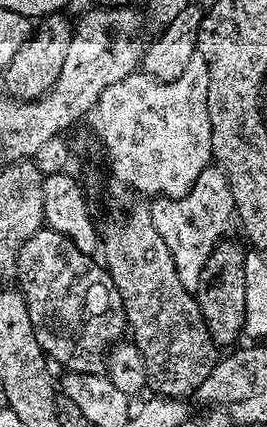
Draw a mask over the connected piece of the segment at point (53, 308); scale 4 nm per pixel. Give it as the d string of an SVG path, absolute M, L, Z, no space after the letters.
M45 226L20 246L16 280L28 302L28 314L32 314L36 342L66 372L101 373L108 345L121 341L128 328L120 290L96 261L94 256L76 250L64 234Z

